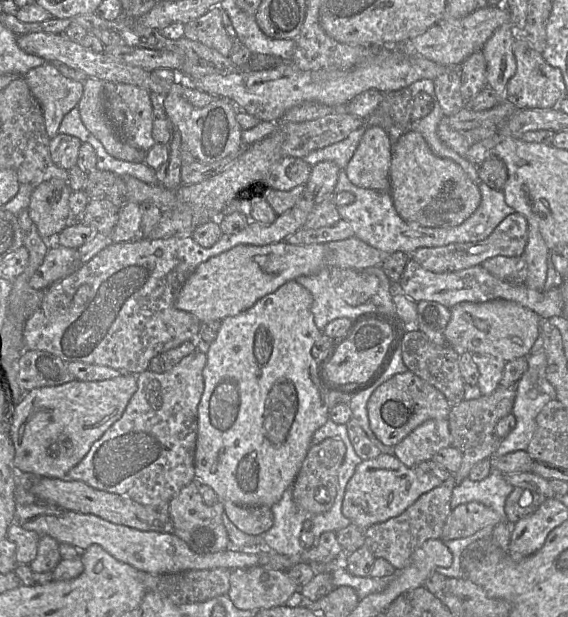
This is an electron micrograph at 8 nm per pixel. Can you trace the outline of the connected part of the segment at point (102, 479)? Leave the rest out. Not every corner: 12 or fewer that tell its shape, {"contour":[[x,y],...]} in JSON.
{"contour":[[207,356],[137,375],[67,474],[157,507],[194,481]]}

